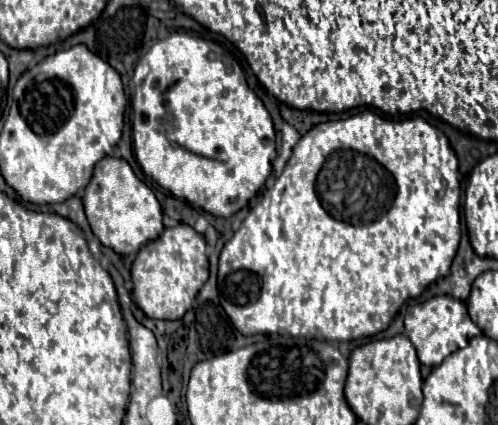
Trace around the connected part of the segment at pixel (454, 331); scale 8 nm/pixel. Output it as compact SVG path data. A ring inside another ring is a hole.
M435 296L421 304L409 304L405 310L405 336L411 340L421 364L425 366L439 366L451 352L465 348L477 334L481 334L481 330L469 318L467 306L453 296Z

